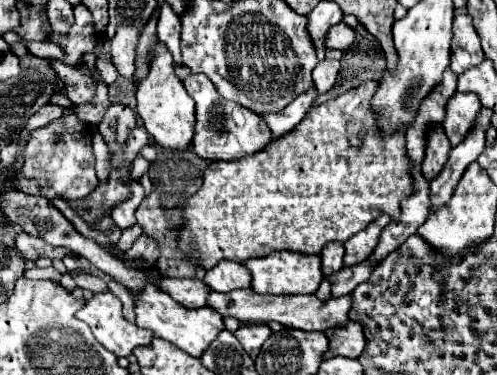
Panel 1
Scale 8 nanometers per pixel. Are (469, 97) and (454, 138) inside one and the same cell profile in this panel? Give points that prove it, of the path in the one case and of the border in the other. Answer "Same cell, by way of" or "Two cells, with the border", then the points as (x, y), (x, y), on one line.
Same cell, by way of (451, 115)

